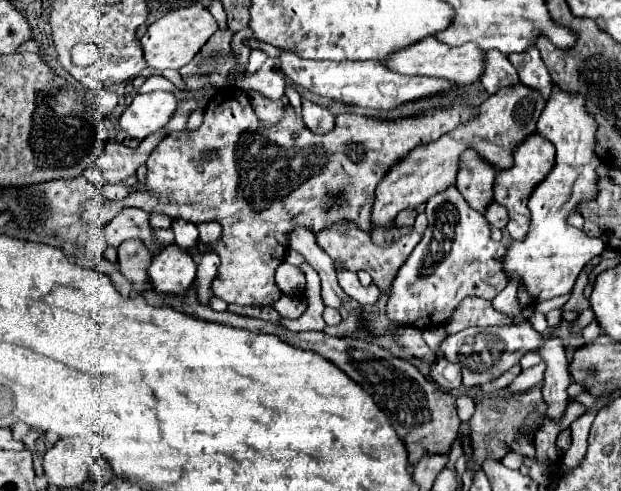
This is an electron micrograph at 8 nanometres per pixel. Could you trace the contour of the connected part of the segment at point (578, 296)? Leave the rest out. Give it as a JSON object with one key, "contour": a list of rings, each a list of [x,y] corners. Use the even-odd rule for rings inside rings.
{"contour":[[[598,255],[598,257],[594,257],[584,269],[582,269],[582,273],[580,273],[580,277],[576,279],[576,285],[574,285],[574,289],[572,289],[572,293],[570,293],[570,299],[568,299],[568,303],[562,307],[564,311],[582,311],[582,309],[586,309],[588,307],[588,299],[584,297],[584,287],[588,285],[588,277],[590,277],[590,273],[592,273],[592,269],[598,265],[602,261],[602,257]]]}

